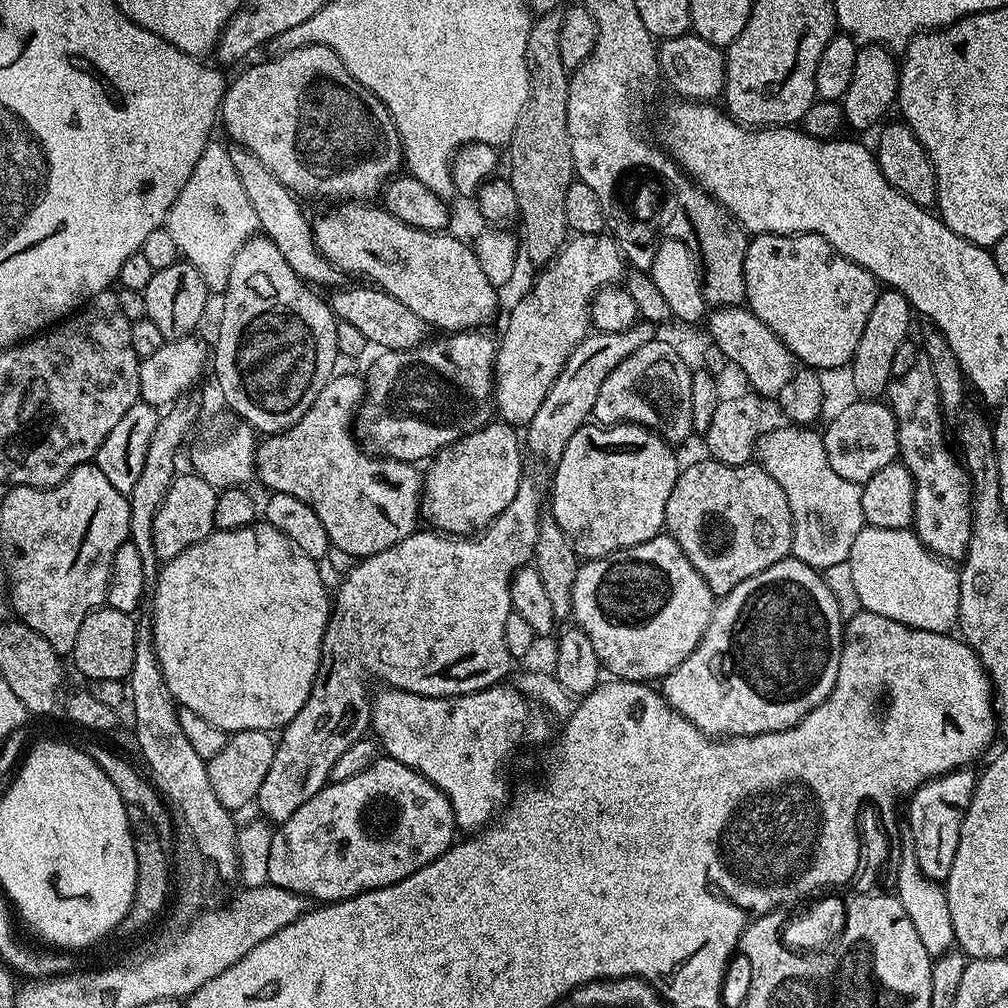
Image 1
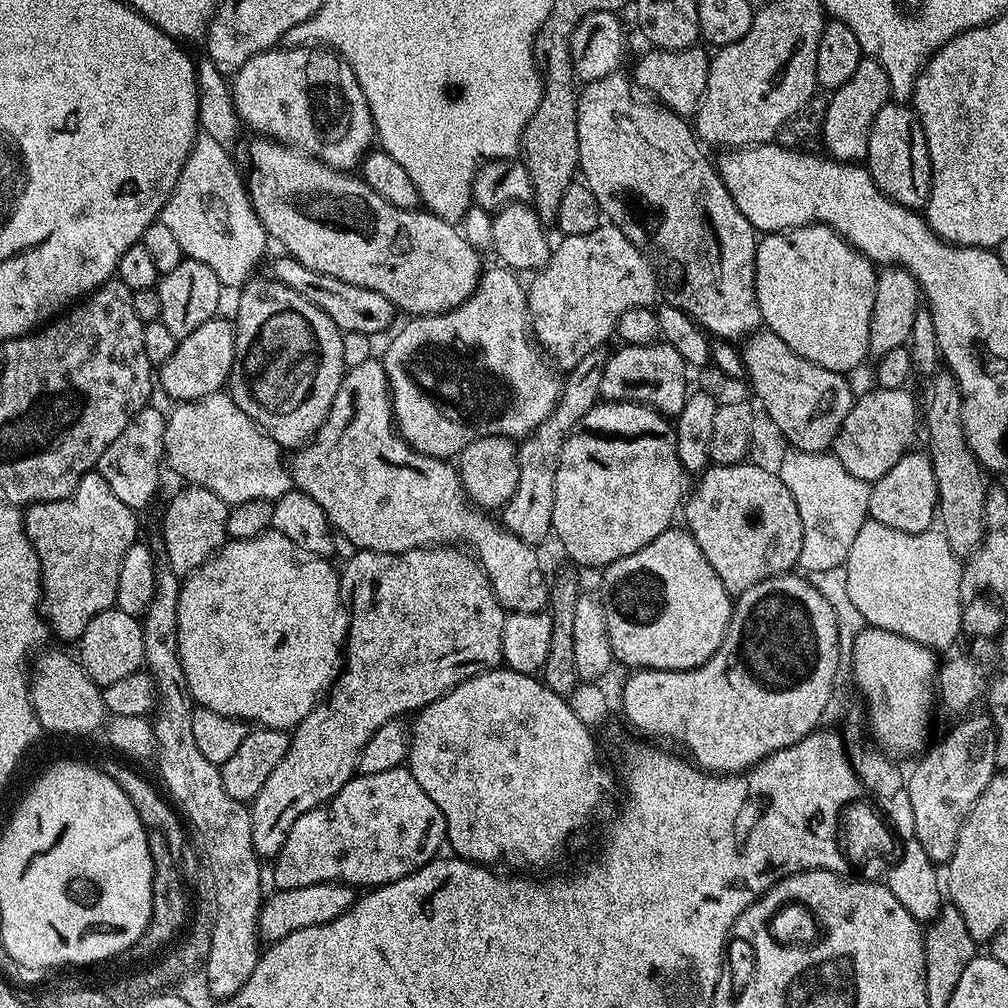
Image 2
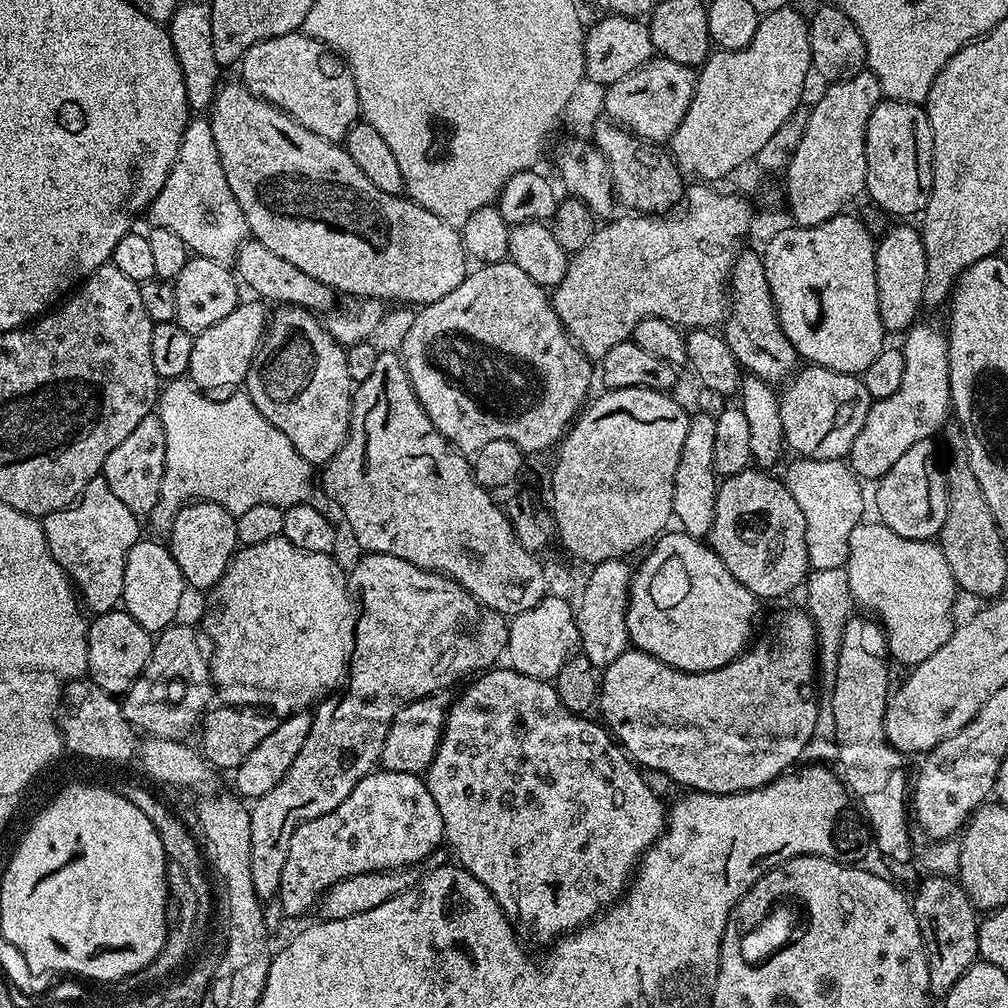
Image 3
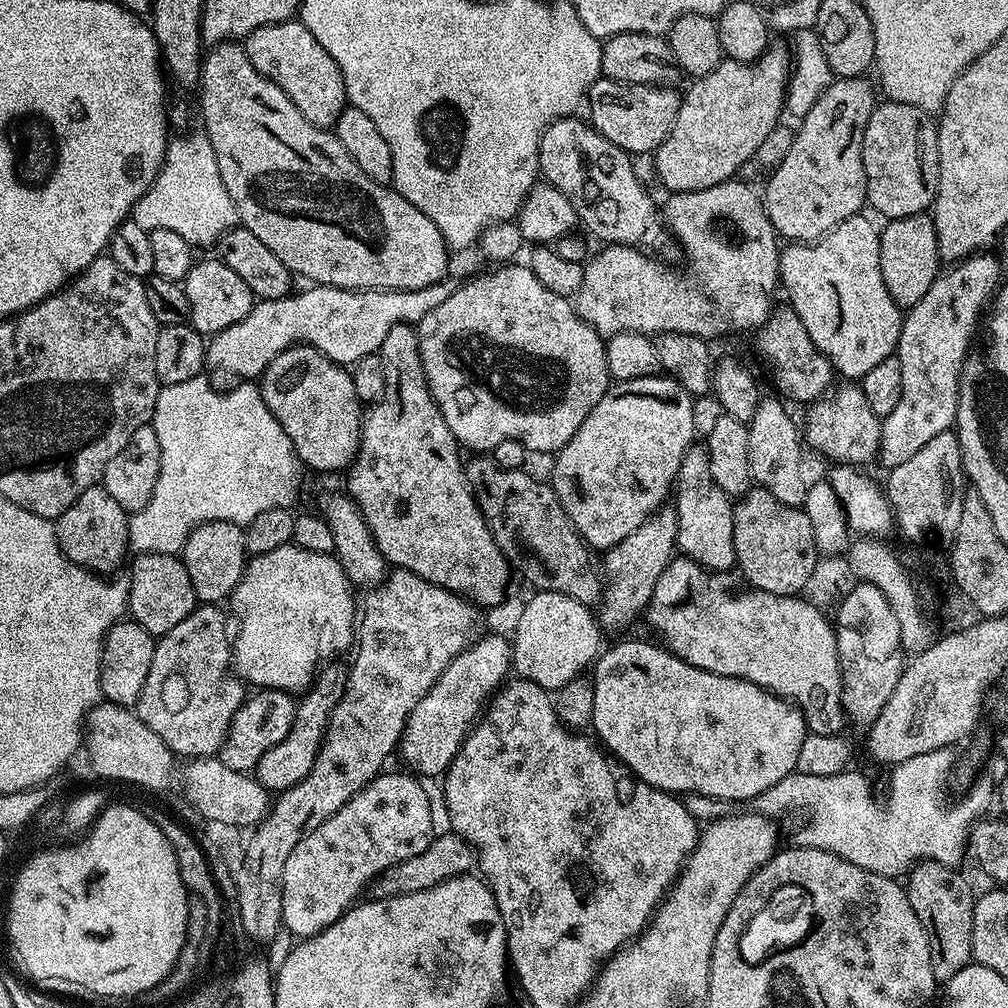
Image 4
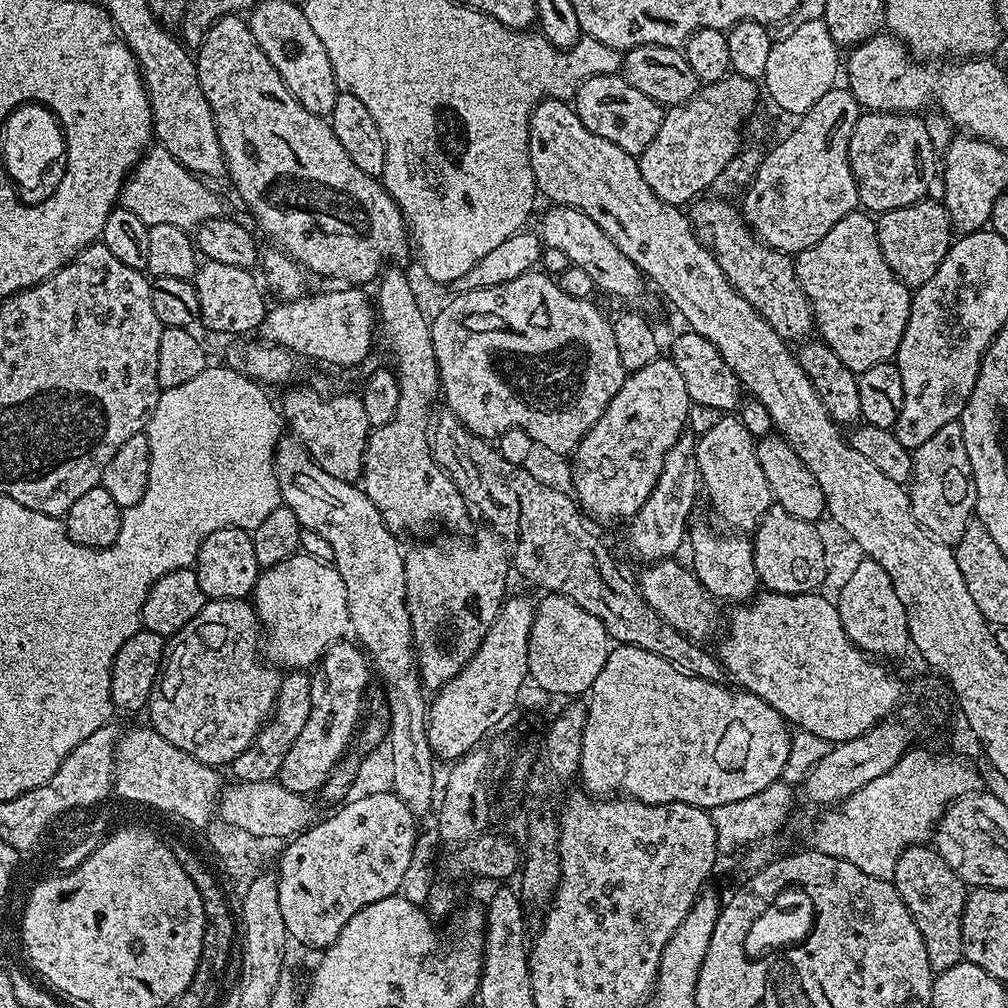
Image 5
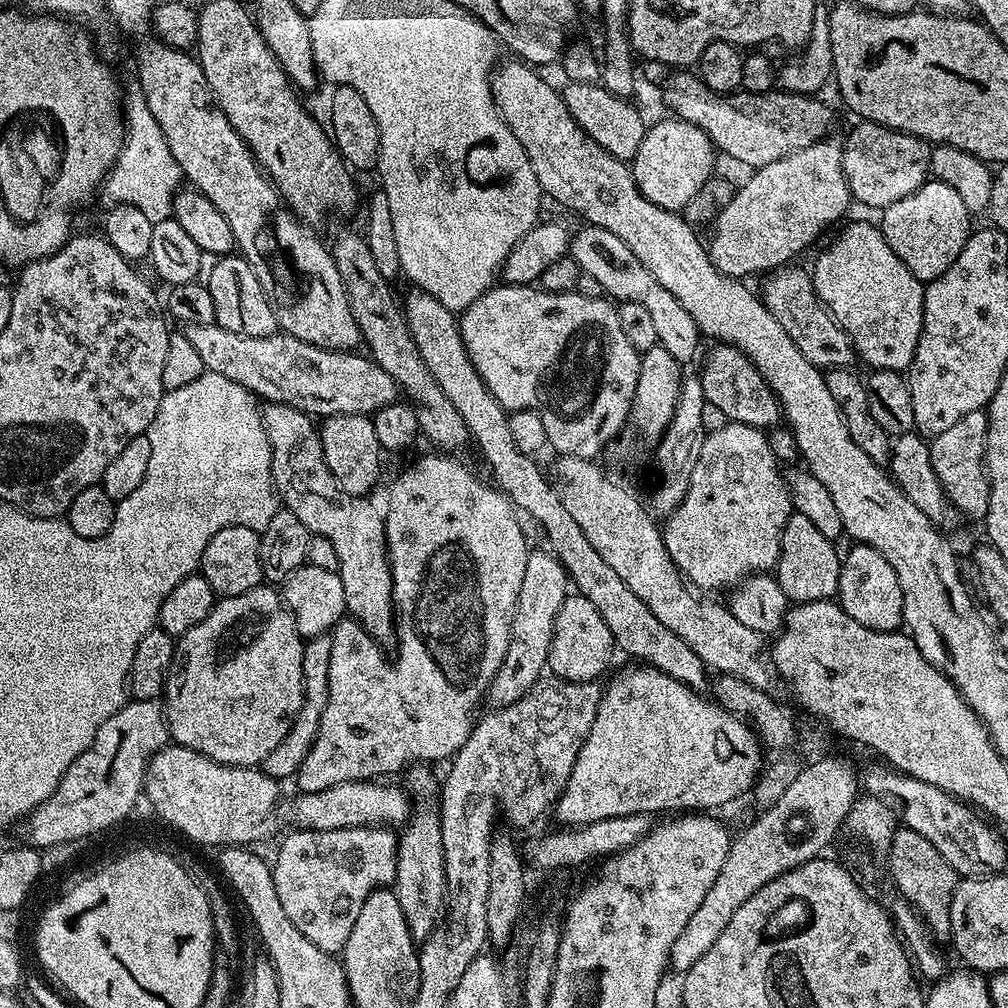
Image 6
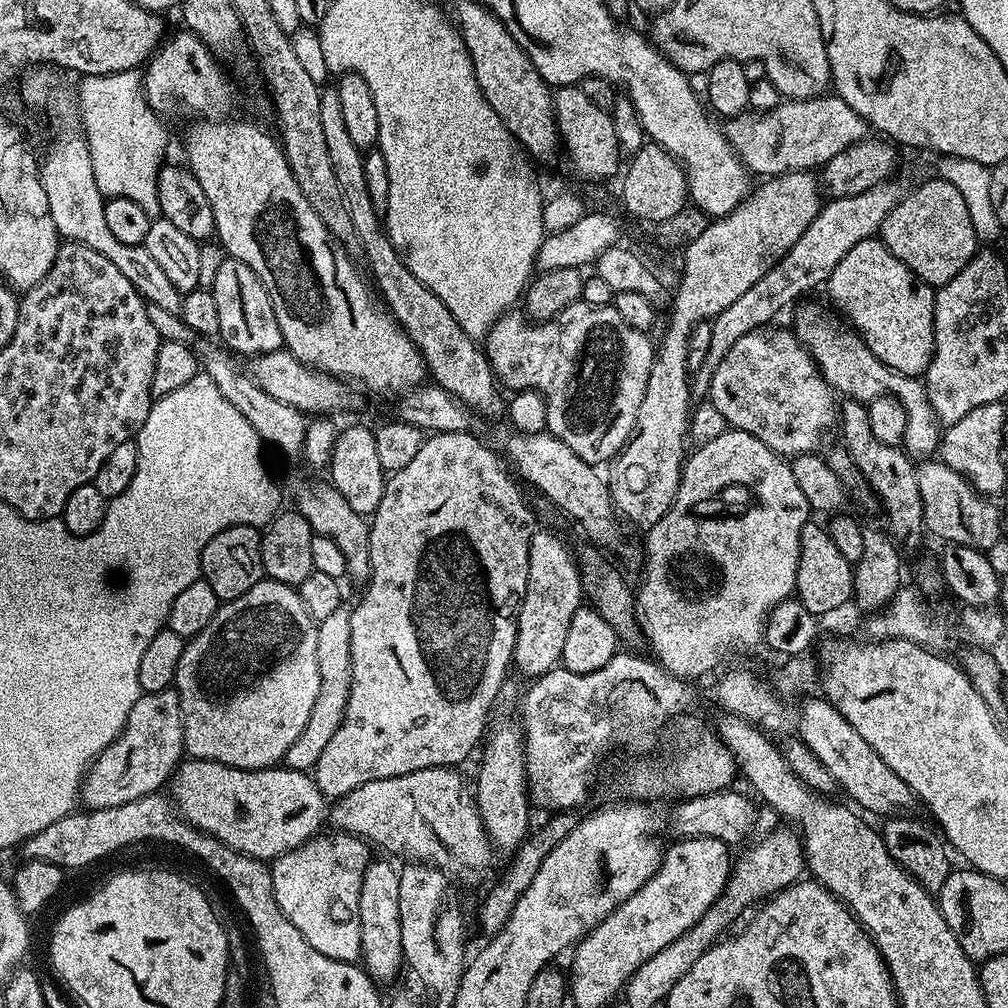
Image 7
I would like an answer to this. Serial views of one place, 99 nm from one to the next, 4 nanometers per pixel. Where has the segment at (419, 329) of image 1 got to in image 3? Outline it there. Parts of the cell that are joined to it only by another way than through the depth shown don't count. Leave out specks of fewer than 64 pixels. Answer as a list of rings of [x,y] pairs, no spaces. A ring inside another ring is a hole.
[[[249,238],[240,245],[236,251],[234,272],[239,283],[243,287],[245,284],[252,291],[249,293],[261,301],[273,300],[273,305],[276,306],[304,308],[308,312],[317,314],[331,313],[337,307],[338,293],[336,289],[326,286],[326,282],[318,282],[314,278],[310,278],[310,274],[298,270],[298,266],[286,262],[286,258],[274,254],[274,250],[262,246],[262,242],[257,240]]]

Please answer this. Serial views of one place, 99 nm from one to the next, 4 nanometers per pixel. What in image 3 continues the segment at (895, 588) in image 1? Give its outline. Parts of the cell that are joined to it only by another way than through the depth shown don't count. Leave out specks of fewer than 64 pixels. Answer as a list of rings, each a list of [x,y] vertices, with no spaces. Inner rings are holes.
[[[862,522],[850,534],[848,562],[850,594],[865,613],[879,620],[888,638],[891,659],[915,666],[926,662],[950,638],[952,607],[958,589],[939,543],[911,540],[879,522]]]

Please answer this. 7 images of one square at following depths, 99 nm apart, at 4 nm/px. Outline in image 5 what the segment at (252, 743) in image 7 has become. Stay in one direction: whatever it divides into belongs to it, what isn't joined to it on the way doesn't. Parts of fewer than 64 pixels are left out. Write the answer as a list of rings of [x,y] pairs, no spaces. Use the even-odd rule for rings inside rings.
[[[247,599],[208,600],[204,609],[190,618],[182,630],[167,637],[164,665],[148,699],[147,723],[162,734],[166,742],[178,746],[178,750],[186,750],[186,754],[198,758],[198,762],[228,766],[268,723],[276,708],[281,679],[281,673],[262,659],[262,625],[255,607]]]

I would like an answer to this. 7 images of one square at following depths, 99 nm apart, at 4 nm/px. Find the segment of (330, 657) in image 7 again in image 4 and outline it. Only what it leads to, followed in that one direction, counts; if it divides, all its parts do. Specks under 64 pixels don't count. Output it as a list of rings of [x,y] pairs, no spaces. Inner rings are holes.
[[[266,688],[252,695],[245,699],[238,714],[234,714],[234,718],[230,722],[230,730],[224,739],[224,745],[218,753],[220,761],[226,766],[230,766],[230,770],[251,773],[258,766],[262,756],[272,746],[278,746],[278,742],[282,742],[282,738],[286,738],[286,734],[296,721],[298,700],[293,693]]]

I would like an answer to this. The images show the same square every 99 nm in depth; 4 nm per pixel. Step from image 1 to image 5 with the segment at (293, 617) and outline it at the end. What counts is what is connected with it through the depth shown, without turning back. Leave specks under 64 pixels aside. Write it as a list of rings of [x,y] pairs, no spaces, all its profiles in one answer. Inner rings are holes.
[[[303,554],[263,569],[250,600],[266,633],[263,655],[284,670],[311,669],[326,649],[341,643],[349,635],[352,626],[342,575],[333,563],[327,564]]]

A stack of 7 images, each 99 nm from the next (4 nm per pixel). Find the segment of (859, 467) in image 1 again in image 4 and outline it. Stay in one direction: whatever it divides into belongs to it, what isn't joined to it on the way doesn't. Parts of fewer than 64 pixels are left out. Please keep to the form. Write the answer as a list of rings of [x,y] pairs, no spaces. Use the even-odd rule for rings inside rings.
[[[977,254],[967,256],[964,260],[955,261],[945,267],[936,281],[922,294],[922,298],[913,308],[907,309],[900,326],[900,337],[896,343],[895,355],[902,366],[902,398],[898,398],[898,406],[894,406],[880,422],[880,454],[879,463],[885,464],[885,469],[891,470],[902,466],[912,455],[918,454],[930,438],[949,431],[955,425],[958,410],[958,390],[964,359],[968,349],[973,347],[972,335],[977,335],[978,325],[982,320],[982,310],[989,307],[990,301],[996,294],[996,289],[1002,283],[1000,277],[1001,261],[992,254]]]

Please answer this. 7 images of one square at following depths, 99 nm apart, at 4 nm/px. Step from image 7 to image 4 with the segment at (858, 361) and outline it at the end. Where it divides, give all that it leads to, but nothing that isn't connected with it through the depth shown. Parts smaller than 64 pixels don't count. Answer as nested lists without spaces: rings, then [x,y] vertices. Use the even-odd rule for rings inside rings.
[[[733,178],[726,182],[718,182],[718,186],[706,186],[706,190],[690,190],[689,192],[673,192],[667,198],[668,201],[662,204],[662,219],[670,229],[671,235],[680,239],[680,244],[684,247],[684,256],[688,259],[688,268],[692,271],[692,276],[679,276],[676,272],[671,272],[664,264],[659,264],[655,260],[655,255],[639,248],[632,248],[629,244],[608,244],[596,257],[589,259],[584,264],[584,281],[574,297],[574,307],[576,312],[584,319],[598,335],[605,338],[618,334],[619,332],[643,332],[645,334],[663,334],[665,332],[677,332],[678,334],[690,334],[691,336],[701,336],[703,340],[715,341],[715,336],[724,336],[727,332],[740,332],[743,328],[758,330],[766,322],[766,318],[771,314],[774,307],[772,295],[778,292],[780,284],[780,253],[782,251],[781,241],[776,235],[774,226],[764,209],[764,202],[759,191],[756,192],[751,183],[739,178]]]

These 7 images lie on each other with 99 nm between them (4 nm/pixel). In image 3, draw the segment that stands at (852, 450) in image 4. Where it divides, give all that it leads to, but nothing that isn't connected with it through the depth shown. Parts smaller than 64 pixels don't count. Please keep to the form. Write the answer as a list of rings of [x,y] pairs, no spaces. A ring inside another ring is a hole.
[[[815,366],[801,367],[783,385],[779,398],[785,445],[806,460],[844,460],[873,401],[859,375]]]

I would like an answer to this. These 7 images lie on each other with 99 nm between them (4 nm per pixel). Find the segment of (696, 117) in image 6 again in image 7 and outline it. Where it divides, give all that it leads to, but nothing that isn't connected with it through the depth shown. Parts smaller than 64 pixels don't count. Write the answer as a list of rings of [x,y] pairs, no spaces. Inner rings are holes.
[[[825,94],[815,96],[809,100],[785,99],[777,108],[771,108],[768,112],[746,111],[737,116],[725,119],[722,124],[724,137],[730,142],[736,156],[743,162],[749,173],[760,175],[760,178],[781,176],[787,172],[799,172],[801,170],[816,170],[834,154],[842,154],[850,146],[854,146],[860,140],[869,135],[870,129],[861,116],[854,114],[850,106],[840,96]]]

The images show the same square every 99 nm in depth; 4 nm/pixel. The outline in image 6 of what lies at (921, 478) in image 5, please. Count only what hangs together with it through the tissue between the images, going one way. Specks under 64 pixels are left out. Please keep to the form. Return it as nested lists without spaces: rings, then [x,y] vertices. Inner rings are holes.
[[[981,410],[966,414],[966,418],[958,418],[954,426],[942,430],[942,434],[931,437],[930,440],[930,462],[934,466],[934,474],[938,474],[938,482],[942,482],[942,490],[959,510],[961,517],[968,519],[969,516],[976,522],[983,521],[988,515],[990,502],[988,473],[984,471],[984,435],[987,429],[988,414]]]

